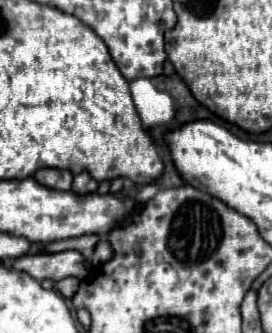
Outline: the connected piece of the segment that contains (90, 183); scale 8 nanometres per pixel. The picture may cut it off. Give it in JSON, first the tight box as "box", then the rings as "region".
{"box":[72,172,98,196],"region":[[[80,172],[74,176],[74,182],[72,182],[72,192],[74,194],[80,194],[80,196],[86,196],[86,194],[94,194],[98,188],[96,180],[88,174],[88,172]]]}

